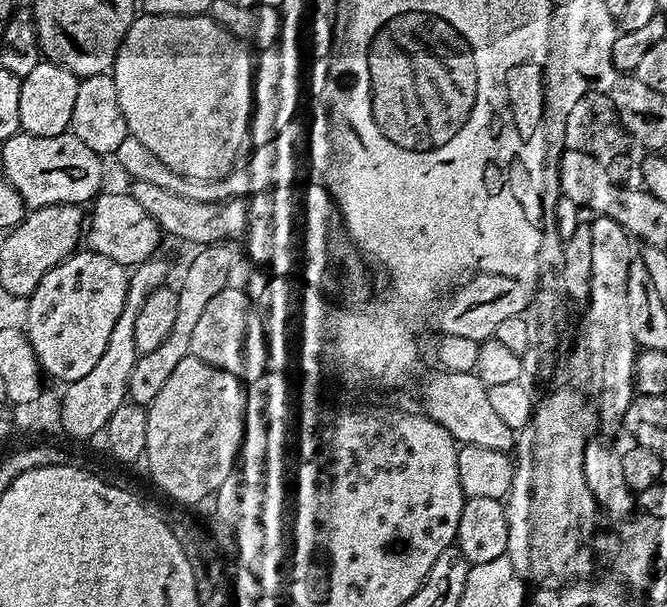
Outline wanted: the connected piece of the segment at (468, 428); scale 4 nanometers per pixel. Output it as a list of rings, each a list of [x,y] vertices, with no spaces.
[[[435,370],[428,376],[428,408],[426,415],[438,422],[456,439],[457,445],[487,446],[489,450],[511,453],[514,448],[514,429],[501,422],[490,407],[488,388],[475,372],[446,372]]]

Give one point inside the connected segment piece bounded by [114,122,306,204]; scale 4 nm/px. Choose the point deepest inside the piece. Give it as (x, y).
(272, 166)

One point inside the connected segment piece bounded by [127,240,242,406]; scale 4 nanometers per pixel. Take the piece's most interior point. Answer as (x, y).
(207, 273)

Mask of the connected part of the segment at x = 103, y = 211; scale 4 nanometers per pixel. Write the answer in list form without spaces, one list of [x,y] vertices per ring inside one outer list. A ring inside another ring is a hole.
[[[101,191],[91,201],[92,216],[86,220],[86,244],[91,251],[106,254],[106,258],[114,258],[114,262],[125,266],[135,266],[153,259],[160,248],[162,233],[158,222],[134,202],[134,198],[127,191],[107,192]]]

